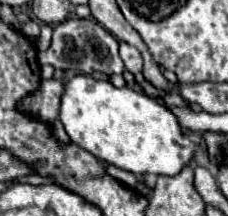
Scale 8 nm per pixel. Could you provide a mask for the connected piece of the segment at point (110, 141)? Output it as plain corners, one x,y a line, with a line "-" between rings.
77,75
65,85
61,123
81,149
135,175
177,175
197,149
197,143
165,105
129,87
117,89
109,81
95,81
91,75

